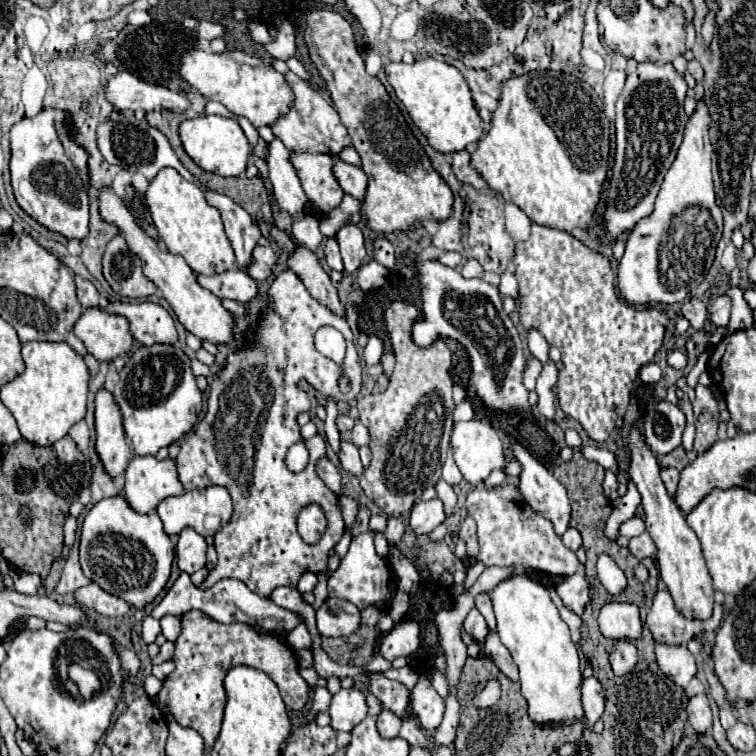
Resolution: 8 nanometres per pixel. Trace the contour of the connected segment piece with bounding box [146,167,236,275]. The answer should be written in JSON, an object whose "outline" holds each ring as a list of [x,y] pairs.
{"outline":[[[166,167],[152,179],[146,191],[146,203],[158,235],[168,251],[182,255],[194,273],[216,275],[228,271],[234,265],[236,259],[232,253],[232,243],[224,233],[220,213],[206,203],[202,187],[182,179],[174,169]]]}

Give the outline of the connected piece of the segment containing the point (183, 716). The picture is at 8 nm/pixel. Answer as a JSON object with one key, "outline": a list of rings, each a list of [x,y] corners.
{"outline":[[[188,611],[182,615],[182,633],[174,643],[174,659],[176,669],[164,679],[164,685],[158,693],[158,701],[164,703],[170,715],[182,725],[196,729],[202,739],[206,751],[212,749],[220,725],[222,725],[222,711],[224,711],[224,669],[228,665],[252,665],[262,667],[266,675],[278,683],[280,695],[290,711],[298,711],[308,701],[308,683],[298,675],[296,657],[286,647],[284,641],[276,641],[276,637],[260,635],[250,625],[234,623],[222,625],[210,621],[202,611]]]}

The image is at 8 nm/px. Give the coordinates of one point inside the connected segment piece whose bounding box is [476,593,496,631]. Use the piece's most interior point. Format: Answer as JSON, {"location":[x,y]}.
{"location":[483,604]}

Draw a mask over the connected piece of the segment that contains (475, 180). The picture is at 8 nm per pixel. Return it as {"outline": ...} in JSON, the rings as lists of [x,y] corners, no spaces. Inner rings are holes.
{"outline":[[[466,149],[452,153],[452,163],[450,163],[450,165],[452,165],[452,173],[456,175],[458,181],[468,183],[468,185],[472,185],[472,187],[476,187],[476,189],[488,187],[488,185],[484,183],[484,179],[470,167],[470,153],[468,153]]]}

